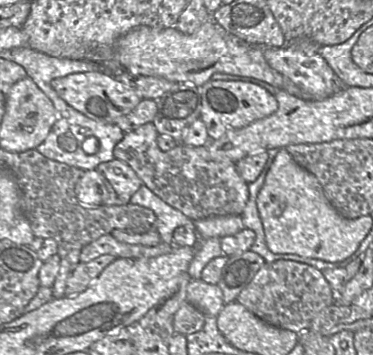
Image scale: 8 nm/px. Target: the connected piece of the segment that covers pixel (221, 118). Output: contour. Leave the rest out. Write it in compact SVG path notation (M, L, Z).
M209 80L200 87L200 118L210 140L217 140L228 131L243 128L254 121L272 115L278 109L276 97L263 87L252 82Z

